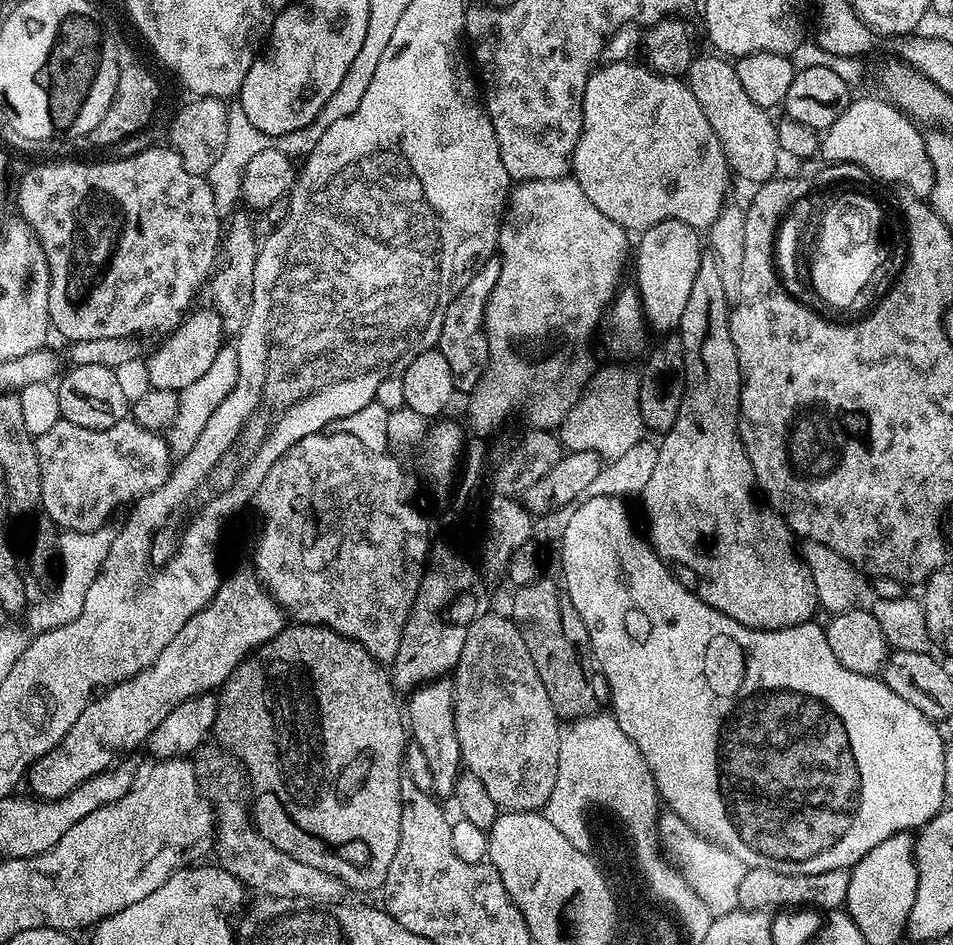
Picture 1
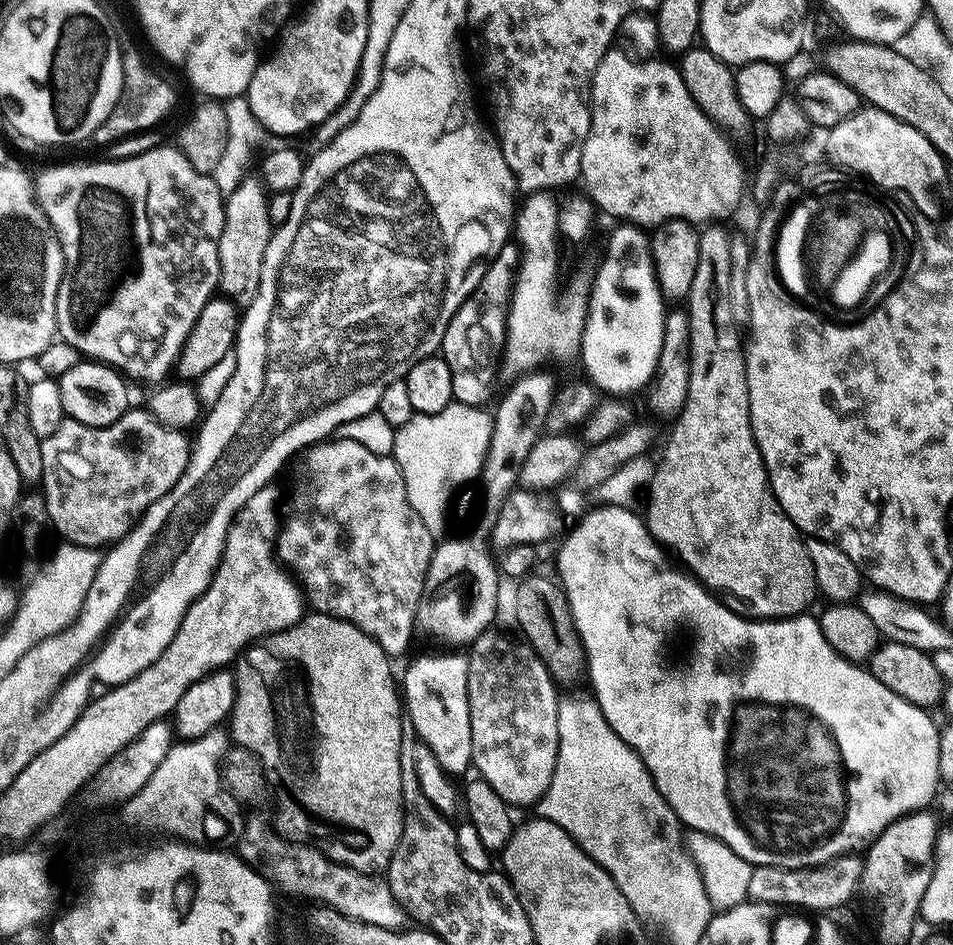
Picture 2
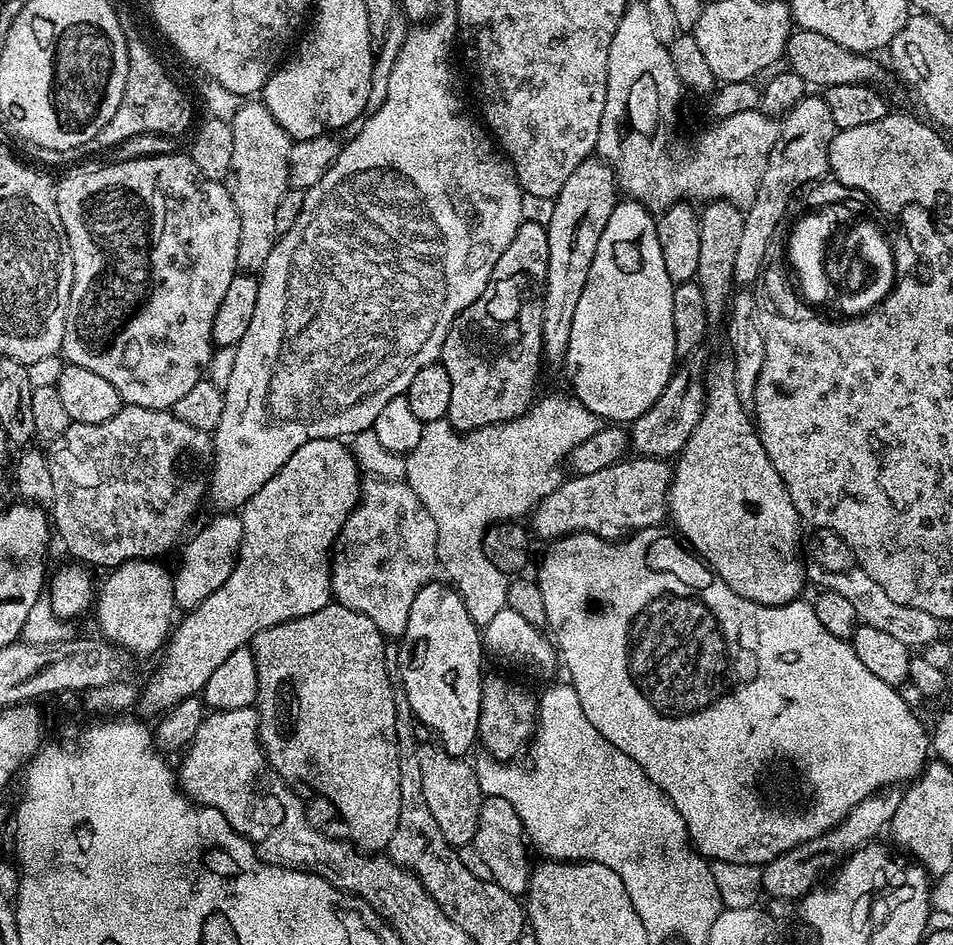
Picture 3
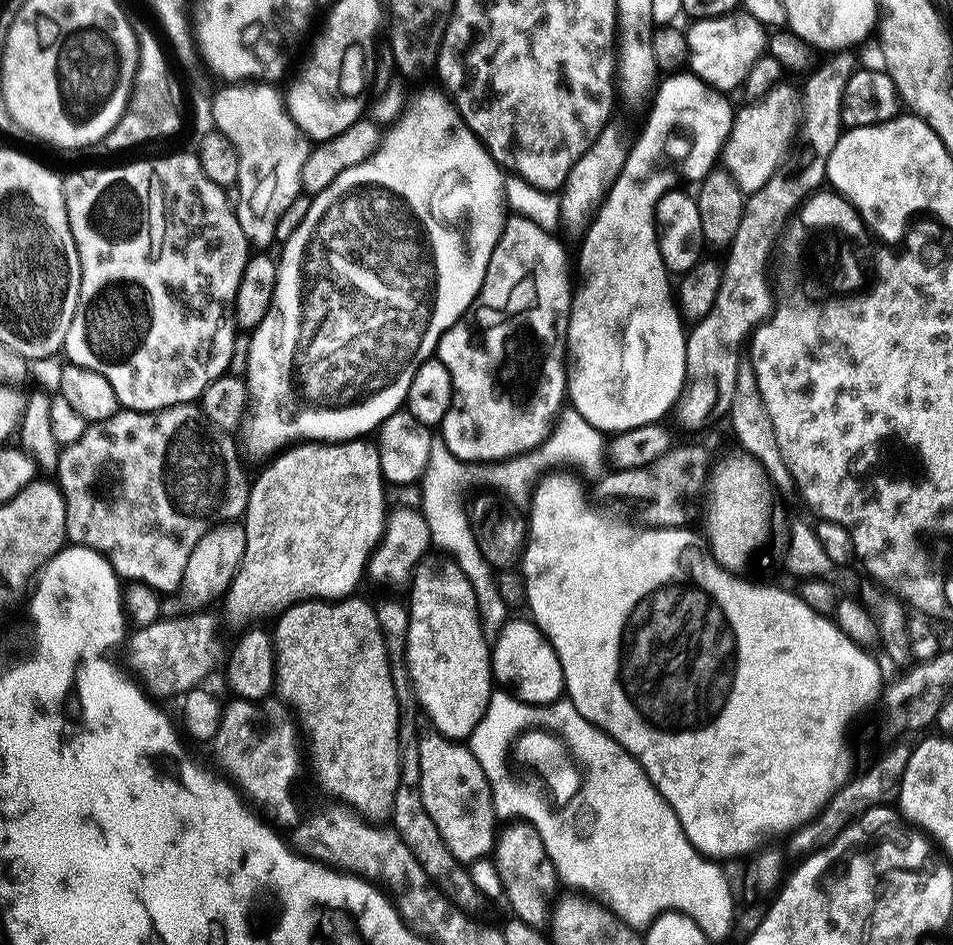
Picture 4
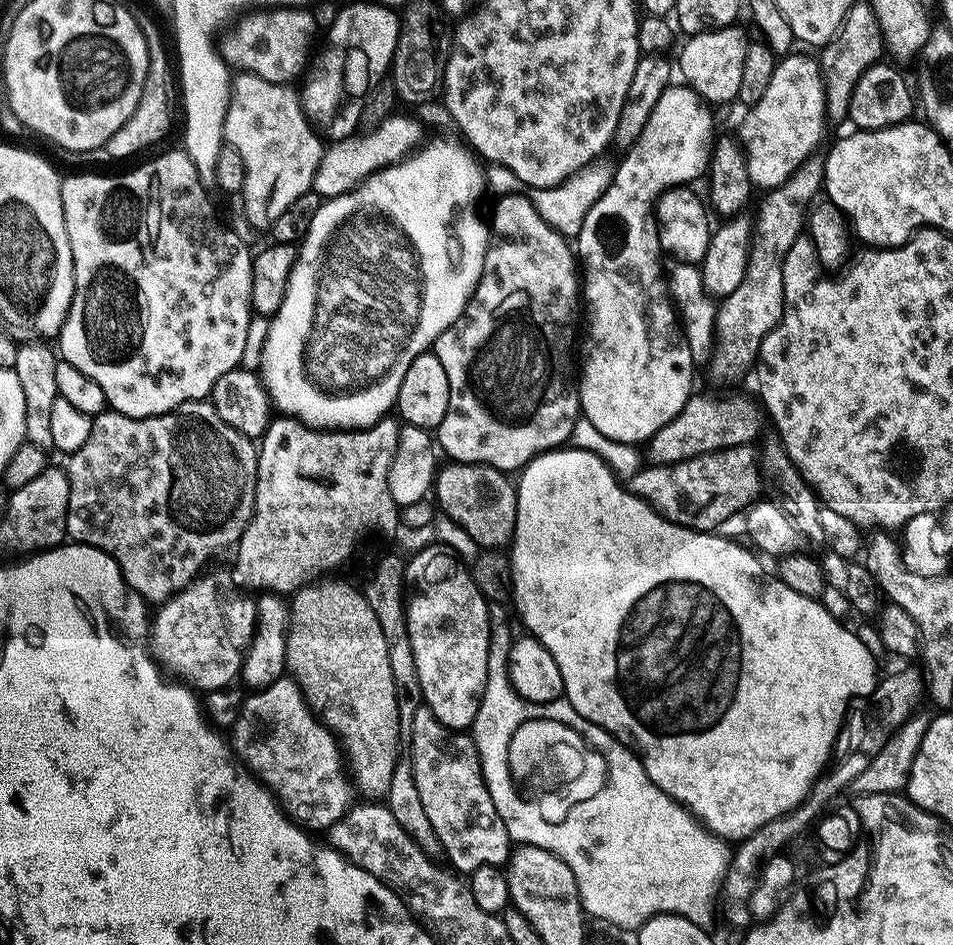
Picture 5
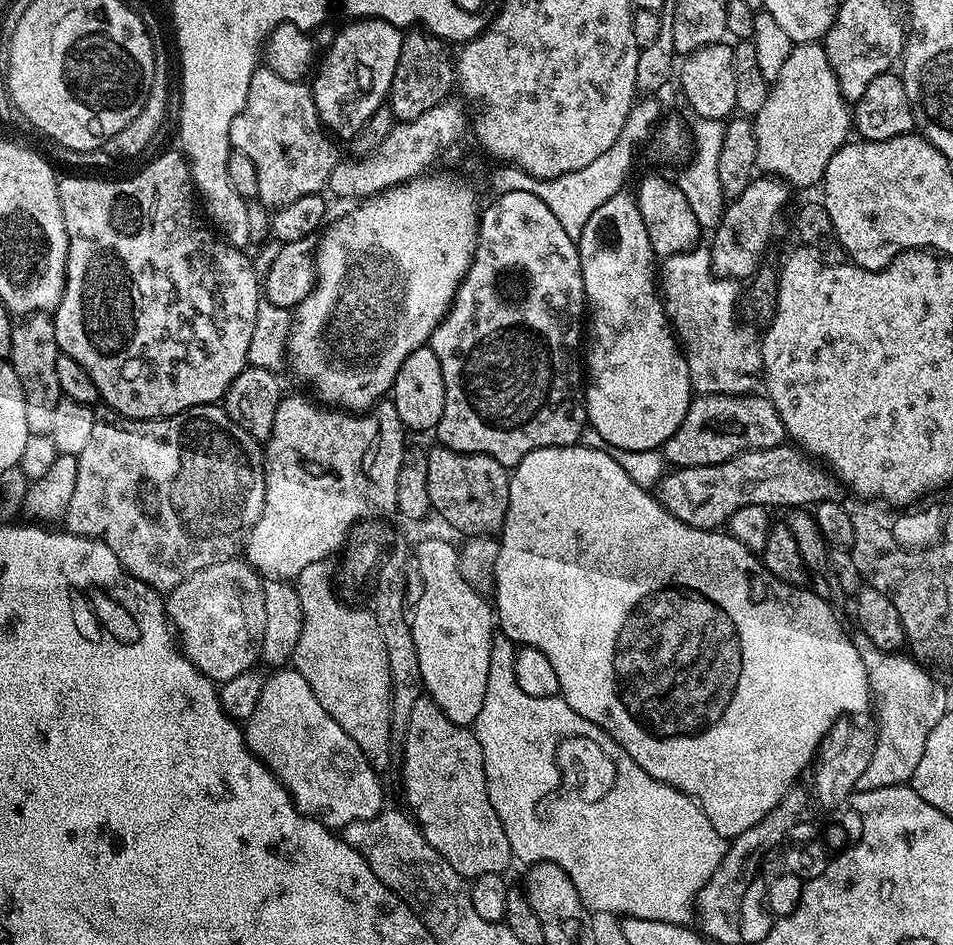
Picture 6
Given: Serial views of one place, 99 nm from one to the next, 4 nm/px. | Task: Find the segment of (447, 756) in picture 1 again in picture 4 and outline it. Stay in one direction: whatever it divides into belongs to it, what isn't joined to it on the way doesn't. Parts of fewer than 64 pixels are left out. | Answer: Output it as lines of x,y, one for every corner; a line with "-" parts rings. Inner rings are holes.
429,554
421,560
419,566
416,567
416,571
413,572
412,578
410,581
410,589
412,588
412,593
409,594
406,607
408,609
408,645
406,646
406,654
404,655
404,659
408,661
408,679
412,682
412,691
416,694
416,703
422,709
423,715
424,712
428,715
428,720
432,723
431,727
435,729
435,731
439,732
440,735
445,736
446,738
450,738
451,740
458,740
461,742
467,741
468,737
471,736
472,731
474,730
474,726
478,726
478,722
482,722
482,714
486,714
486,706
490,702
490,698
492,697
492,693
494,691
494,677
492,675
492,654
490,651
490,640
489,637
484,635
484,631
482,630
482,626
480,625
480,615
478,614
478,610
476,609
476,599
474,598
474,588
470,586
470,582
466,582
466,574
462,574
462,570
455,564
451,558
443,555
443,554

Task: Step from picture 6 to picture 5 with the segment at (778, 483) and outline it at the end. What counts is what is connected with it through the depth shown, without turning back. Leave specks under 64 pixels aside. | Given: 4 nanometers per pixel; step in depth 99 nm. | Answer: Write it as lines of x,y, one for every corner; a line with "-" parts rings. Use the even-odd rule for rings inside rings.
739,444
733,448
707,452
677,464
654,464
641,467
639,472
630,477
626,487
670,522
680,524
684,528
692,528
695,532
716,532
719,524
726,523
735,512
743,513
761,495
760,482
762,483
761,469
753,445

